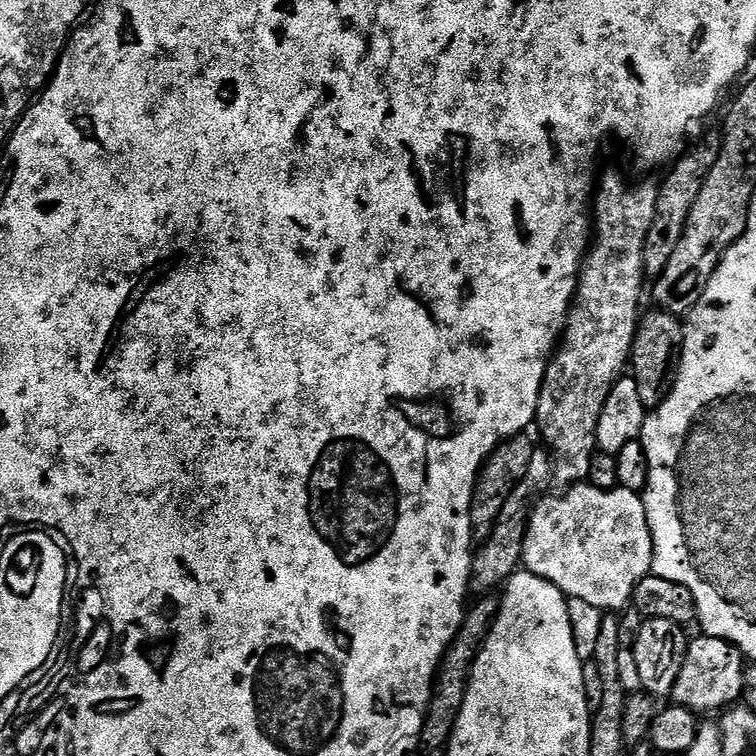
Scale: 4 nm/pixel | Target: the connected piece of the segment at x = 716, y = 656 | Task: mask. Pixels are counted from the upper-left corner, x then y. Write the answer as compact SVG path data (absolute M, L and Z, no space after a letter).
M697 635L688 646L688 652L682 662L682 670L678 670L678 678L672 687L671 699L681 708L689 708L692 712L703 714L712 712L715 708L727 709L735 705L744 695L744 678L746 675L746 657L735 644L722 638L713 636Z

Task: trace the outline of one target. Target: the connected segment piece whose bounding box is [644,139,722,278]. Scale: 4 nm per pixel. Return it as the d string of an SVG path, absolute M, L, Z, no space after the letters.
M701 139L696 149L685 151L683 155L675 161L672 173L668 176L668 182L660 195L660 207L656 211L654 226L648 235L648 246L644 255L644 269L647 275L652 278L659 278L666 270L674 250L684 233L684 226L688 223L688 215L692 212L694 202L698 194L702 194L702 186L706 182L712 167L720 157L721 141Z

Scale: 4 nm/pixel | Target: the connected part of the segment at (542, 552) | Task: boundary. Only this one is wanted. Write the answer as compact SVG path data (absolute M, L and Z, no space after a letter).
M585 482L573 484L560 495L564 496L549 494L534 505L528 520L528 534L524 539L523 567L538 578L558 586L565 596L582 598L601 610L629 607L638 582L652 572L654 555L652 531L641 493L621 486L596 488L591 482Z

